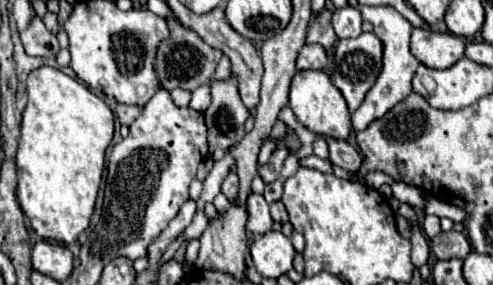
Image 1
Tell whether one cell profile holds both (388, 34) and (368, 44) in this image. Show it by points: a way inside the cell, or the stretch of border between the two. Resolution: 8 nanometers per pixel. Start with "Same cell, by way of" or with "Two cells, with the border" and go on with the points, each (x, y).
Two cells, with the border (352, 113), (361, 106), (367, 92), (373, 87), (381, 71), (382, 42), (373, 33)

